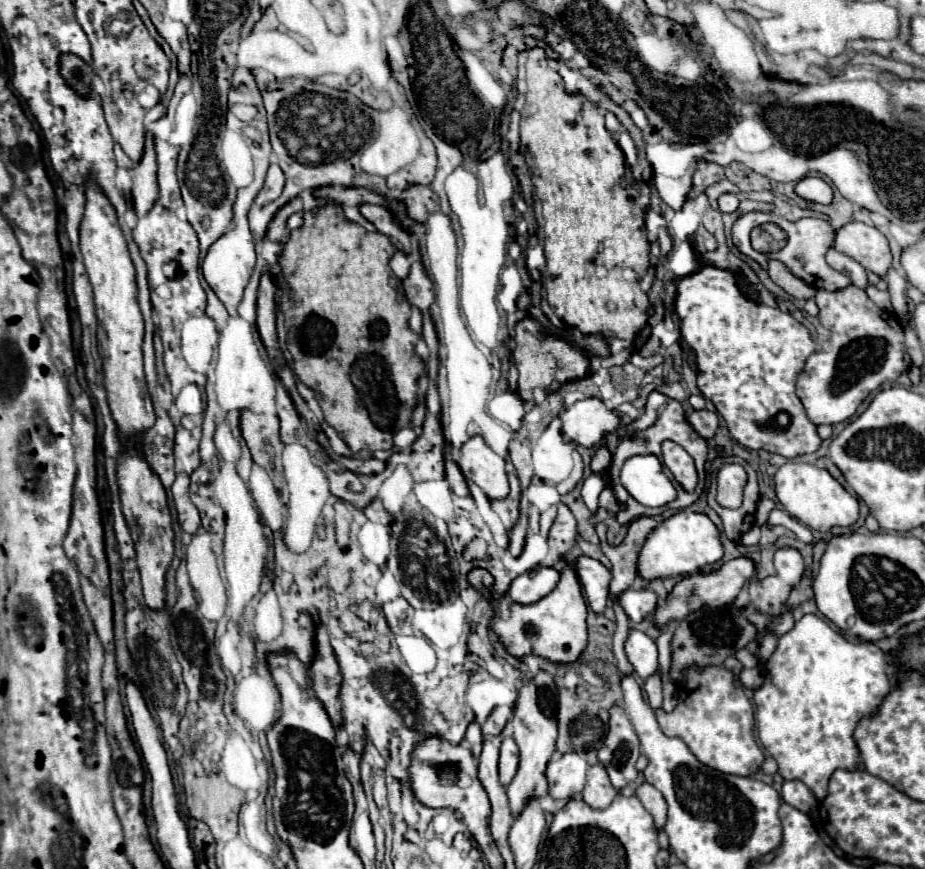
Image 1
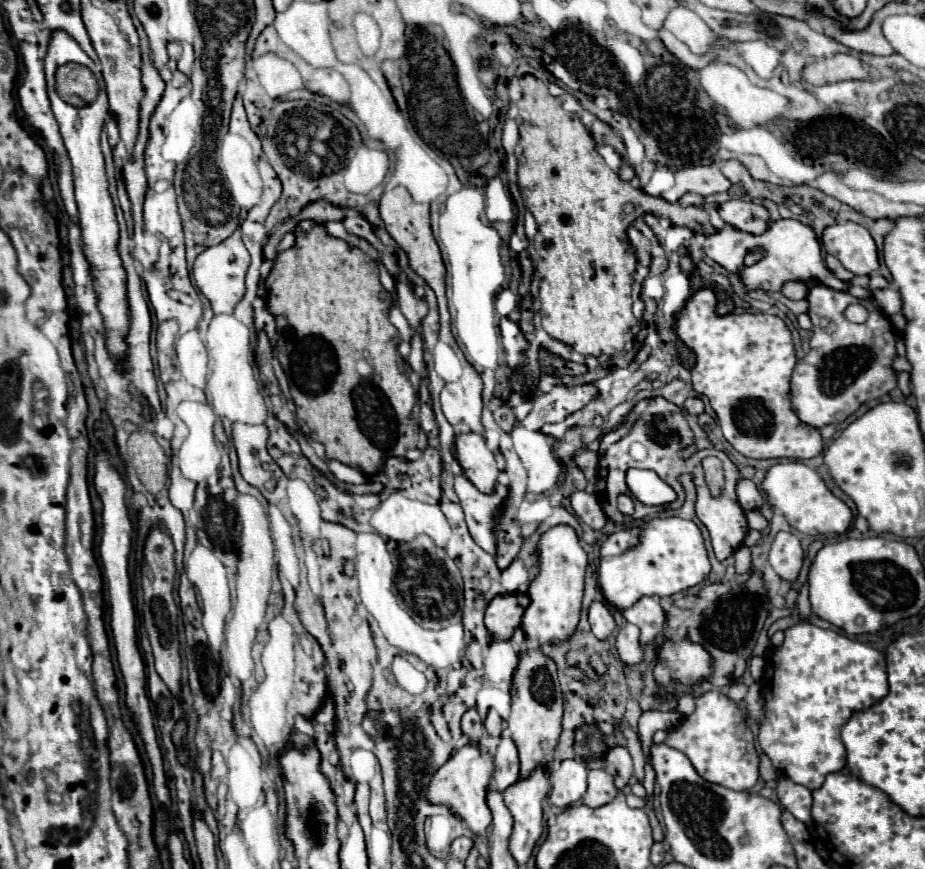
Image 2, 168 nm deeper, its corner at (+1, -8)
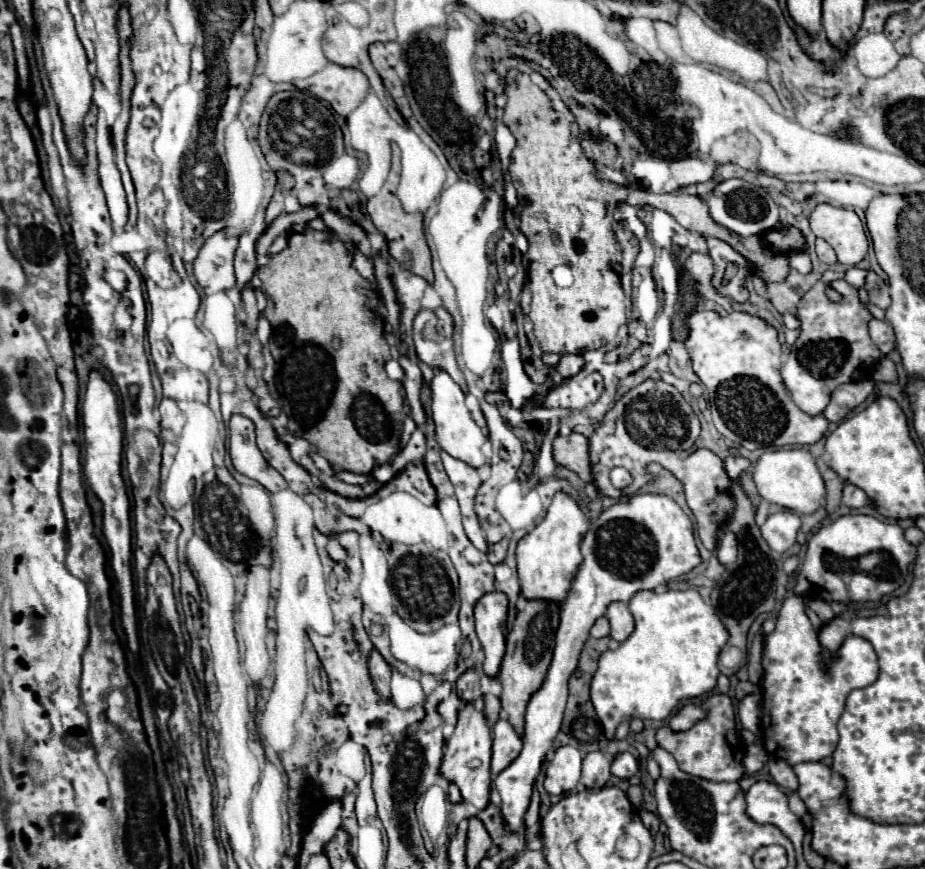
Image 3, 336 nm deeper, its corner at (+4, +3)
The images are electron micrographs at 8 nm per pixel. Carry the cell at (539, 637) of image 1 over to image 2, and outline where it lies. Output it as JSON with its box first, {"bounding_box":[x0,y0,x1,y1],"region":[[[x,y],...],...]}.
{"bounding_box":[521,524,587,644],"region":[[[557,524],[549,528],[545,534],[541,534],[537,542],[537,556],[539,556],[539,572],[531,580],[527,590],[531,602],[523,614],[521,628],[529,638],[535,638],[539,644],[545,644],[553,638],[567,640],[575,632],[581,614],[587,554],[581,548],[575,530],[567,524]]]}

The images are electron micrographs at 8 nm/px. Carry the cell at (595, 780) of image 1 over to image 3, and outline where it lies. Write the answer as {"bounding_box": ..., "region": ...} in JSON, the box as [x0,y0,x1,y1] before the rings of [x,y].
{"bounding_box":[582,751,612,789],"region":[[[596,751],[596,753],[588,753],[582,761],[582,785],[586,789],[600,789],[608,783],[608,779],[612,777],[610,773],[610,757]]]}

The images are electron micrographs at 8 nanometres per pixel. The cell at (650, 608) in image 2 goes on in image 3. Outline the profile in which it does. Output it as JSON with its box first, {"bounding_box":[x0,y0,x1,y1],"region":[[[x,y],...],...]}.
{"bounding_box":[590,589,728,739],"region":[[[670,589],[666,593],[638,591],[628,605],[634,615],[636,629],[624,643],[620,643],[618,649],[610,649],[606,657],[602,653],[598,671],[594,673],[590,687],[590,699],[594,703],[594,709],[600,717],[600,723],[608,739],[614,737],[616,727],[624,717],[666,719],[678,709],[682,699],[702,697],[708,691],[712,691],[718,679],[718,665],[716,665],[718,655],[728,641],[728,633],[722,621],[716,617],[712,605],[702,601],[696,589],[686,589],[686,591]]]}

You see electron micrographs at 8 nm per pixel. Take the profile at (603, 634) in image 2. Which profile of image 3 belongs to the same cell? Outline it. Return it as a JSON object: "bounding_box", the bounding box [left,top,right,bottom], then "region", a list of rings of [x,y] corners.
{"bounding_box":[590,617,610,637],"region":[[[600,617],[594,623],[594,627],[590,629],[590,635],[592,637],[606,637],[608,633],[610,633],[610,621],[608,621],[608,617]]]}

